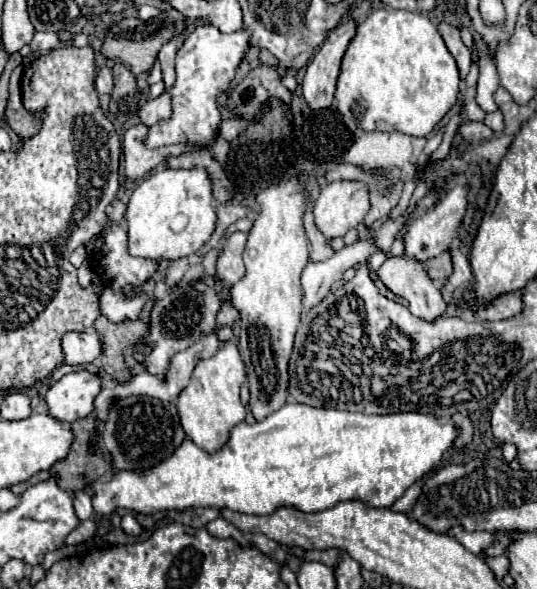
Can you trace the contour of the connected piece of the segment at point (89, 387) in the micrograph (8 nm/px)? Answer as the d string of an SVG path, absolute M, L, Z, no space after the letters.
M77 371L69 373L45 395L49 405L49 415L57 417L63 423L73 423L77 419L87 417L93 413L93 401L101 393L101 377L91 371Z

